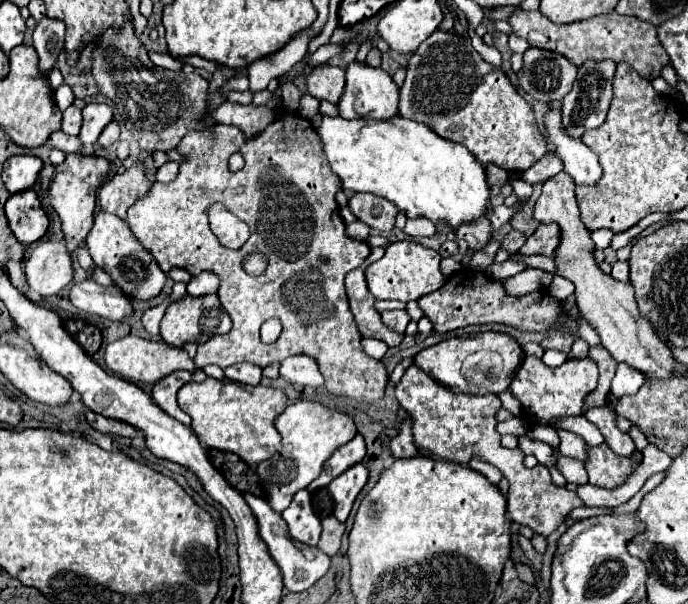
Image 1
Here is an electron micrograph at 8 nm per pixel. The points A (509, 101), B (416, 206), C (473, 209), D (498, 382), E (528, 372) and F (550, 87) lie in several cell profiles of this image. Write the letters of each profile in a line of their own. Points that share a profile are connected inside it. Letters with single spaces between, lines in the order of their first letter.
A
B C
D
E
F

